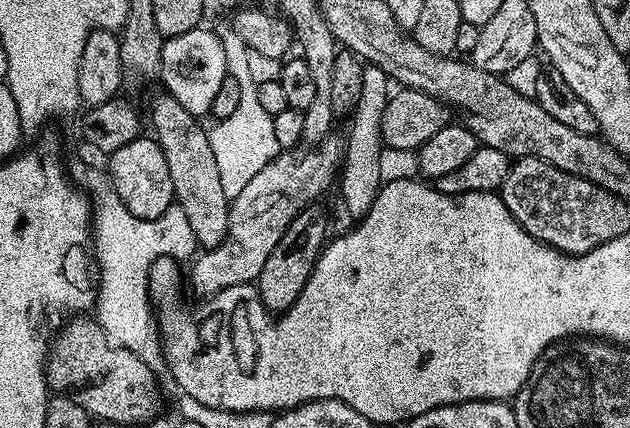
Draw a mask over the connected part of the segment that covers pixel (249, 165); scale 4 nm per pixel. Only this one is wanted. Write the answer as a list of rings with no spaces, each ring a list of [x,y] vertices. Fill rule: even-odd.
[[[225,23],[219,33],[221,42],[221,55],[227,59],[226,74],[237,84],[237,102],[233,105],[233,110],[218,123],[214,129],[208,130],[211,151],[215,154],[215,163],[219,167],[219,179],[223,185],[223,195],[232,198],[267,167],[277,154],[282,152],[279,143],[275,143],[275,123],[273,117],[267,111],[263,111],[263,106],[259,104],[257,98],[258,78],[253,78],[253,69],[249,66],[251,54],[243,39],[233,30],[232,24]]]

